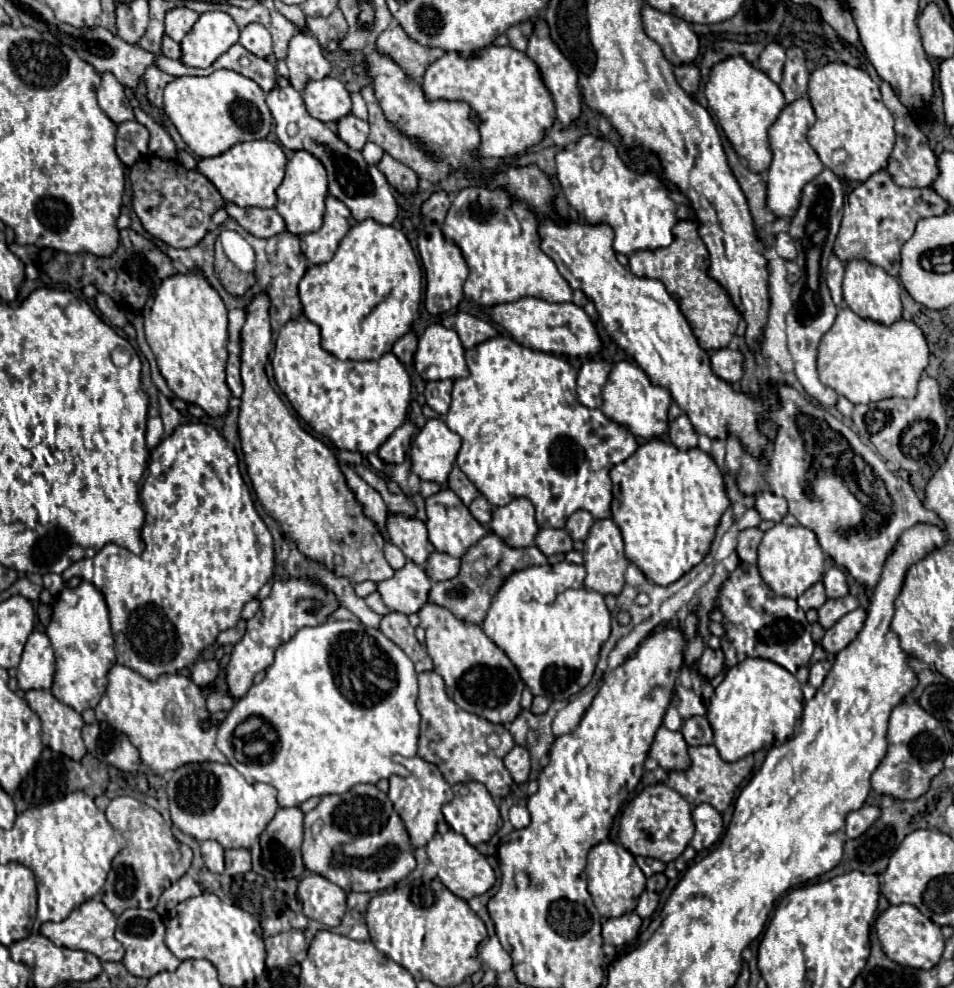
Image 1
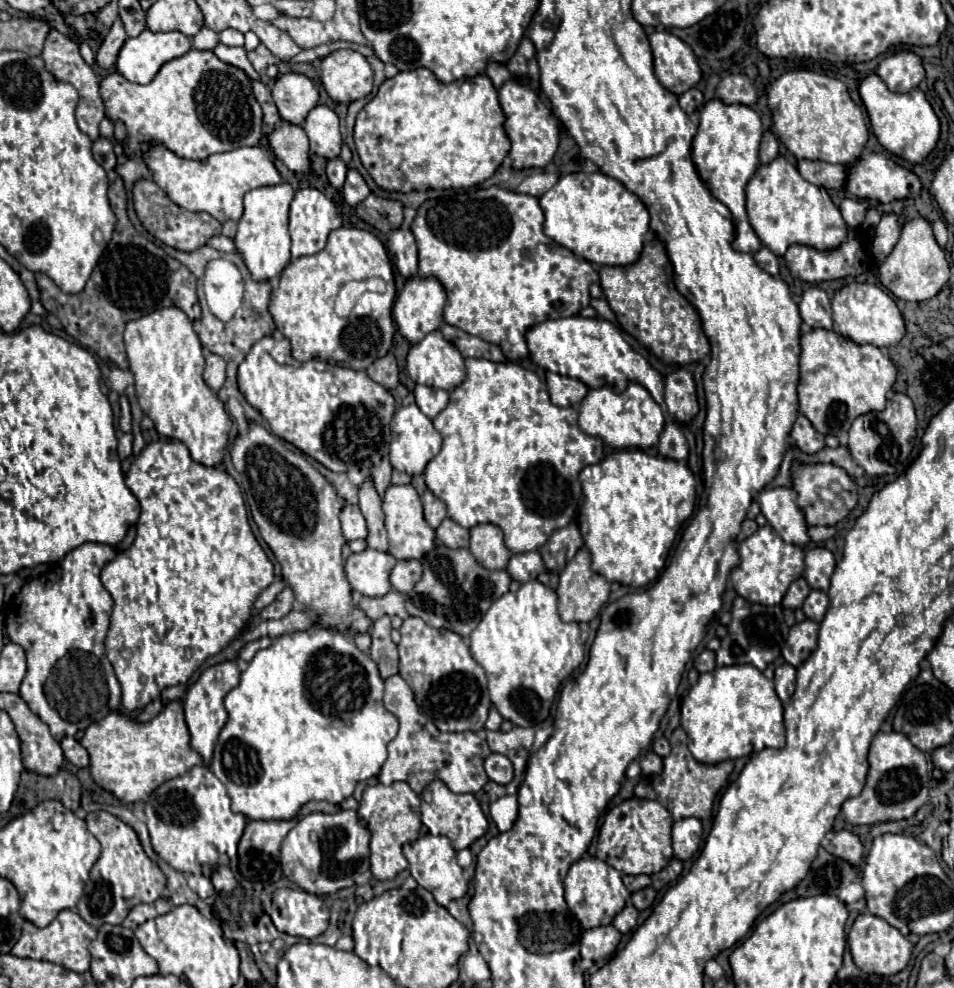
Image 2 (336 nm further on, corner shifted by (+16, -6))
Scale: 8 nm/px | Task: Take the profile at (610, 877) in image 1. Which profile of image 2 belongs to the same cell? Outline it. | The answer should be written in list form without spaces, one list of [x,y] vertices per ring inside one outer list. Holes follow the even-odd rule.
[[[592,857],[592,859],[578,859],[568,869],[568,875],[564,877],[564,899],[568,903],[568,909],[580,921],[580,925],[584,929],[594,929],[600,925],[610,925],[612,919],[622,911],[622,907],[630,899],[630,893],[614,867]]]

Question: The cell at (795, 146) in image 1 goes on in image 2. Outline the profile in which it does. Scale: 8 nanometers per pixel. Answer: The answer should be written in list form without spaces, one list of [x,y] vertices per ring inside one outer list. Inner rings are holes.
[[[782,155],[768,165],[760,165],[756,175],[746,187],[746,211],[752,229],[762,245],[782,257],[788,245],[808,245],[818,251],[832,251],[848,237],[848,225],[832,199],[824,199],[820,187],[804,181],[796,165],[788,163]]]

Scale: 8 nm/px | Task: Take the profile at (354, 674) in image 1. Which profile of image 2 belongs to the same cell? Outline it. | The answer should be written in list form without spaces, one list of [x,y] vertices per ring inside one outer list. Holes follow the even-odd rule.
[[[312,629],[312,631],[296,631],[290,635],[276,637],[268,649],[262,649],[256,653],[256,657],[248,663],[248,669],[240,675],[240,683],[224,697],[224,707],[228,711],[228,721],[224,729],[220,731],[216,749],[214,749],[214,759],[212,759],[212,773],[224,783],[228,789],[228,795],[232,799],[232,811],[242,813],[246,819],[276,819],[276,821],[288,821],[296,819],[300,807],[308,801],[328,801],[328,803],[342,803],[346,797],[354,793],[354,787],[358,781],[376,777],[380,767],[386,761],[386,745],[396,737],[398,731],[398,719],[386,711],[382,703],[382,693],[384,693],[384,681],[378,675],[376,663],[366,657],[352,637],[334,633],[328,629]]]

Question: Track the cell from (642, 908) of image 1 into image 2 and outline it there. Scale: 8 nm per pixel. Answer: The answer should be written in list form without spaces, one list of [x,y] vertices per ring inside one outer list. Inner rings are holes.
[[[628,903],[624,907],[624,911],[620,911],[620,915],[616,915],[616,919],[612,921],[612,925],[620,933],[628,933],[628,931],[632,931],[636,927],[636,919],[638,919],[638,909],[632,903]]]

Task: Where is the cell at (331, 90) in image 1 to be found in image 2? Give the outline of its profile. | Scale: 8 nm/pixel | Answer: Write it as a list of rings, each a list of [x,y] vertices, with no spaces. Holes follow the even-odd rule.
[[[316,105],[308,113],[302,127],[308,135],[312,153],[324,159],[336,159],[340,155],[340,147],[342,147],[340,121],[332,109],[328,109],[326,105]]]

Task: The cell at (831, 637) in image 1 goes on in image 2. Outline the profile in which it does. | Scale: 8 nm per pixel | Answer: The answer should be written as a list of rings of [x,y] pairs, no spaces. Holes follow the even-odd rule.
[[[804,619],[802,623],[790,627],[782,657],[792,667],[798,667],[816,649],[816,641],[818,641],[818,623]]]

